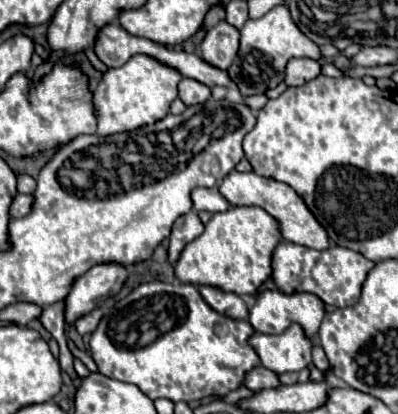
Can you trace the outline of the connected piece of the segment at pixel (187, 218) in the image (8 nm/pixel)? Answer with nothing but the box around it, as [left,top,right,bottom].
[169,211,203,263]

